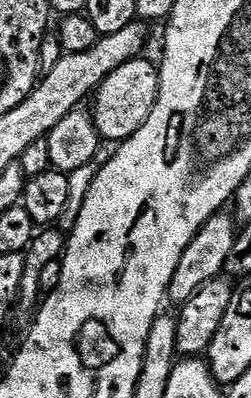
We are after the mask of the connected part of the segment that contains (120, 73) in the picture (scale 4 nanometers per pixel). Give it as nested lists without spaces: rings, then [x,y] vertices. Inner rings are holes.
[[[131,60],[114,70],[98,85],[94,94],[95,129],[104,142],[122,143],[134,135],[149,119],[159,98],[159,65],[156,62]]]

